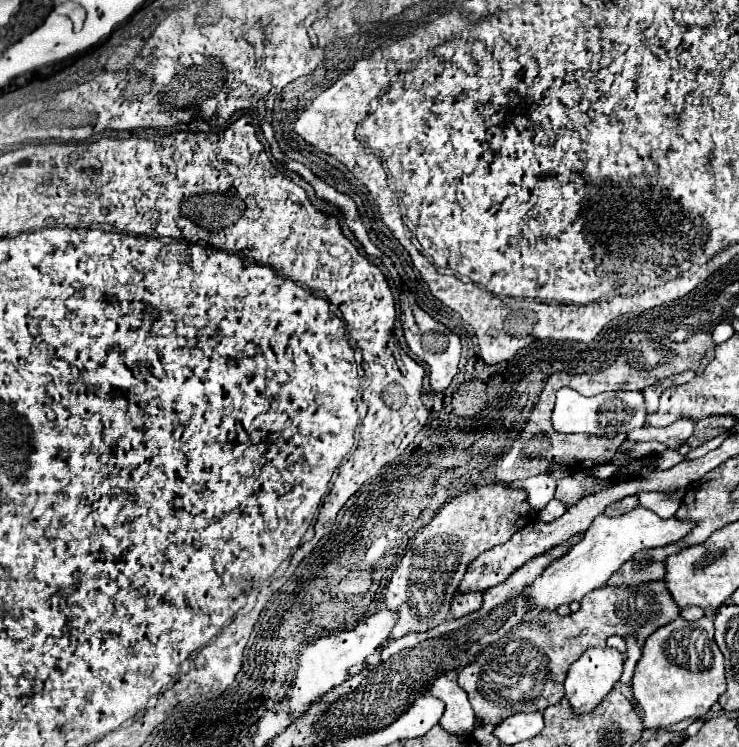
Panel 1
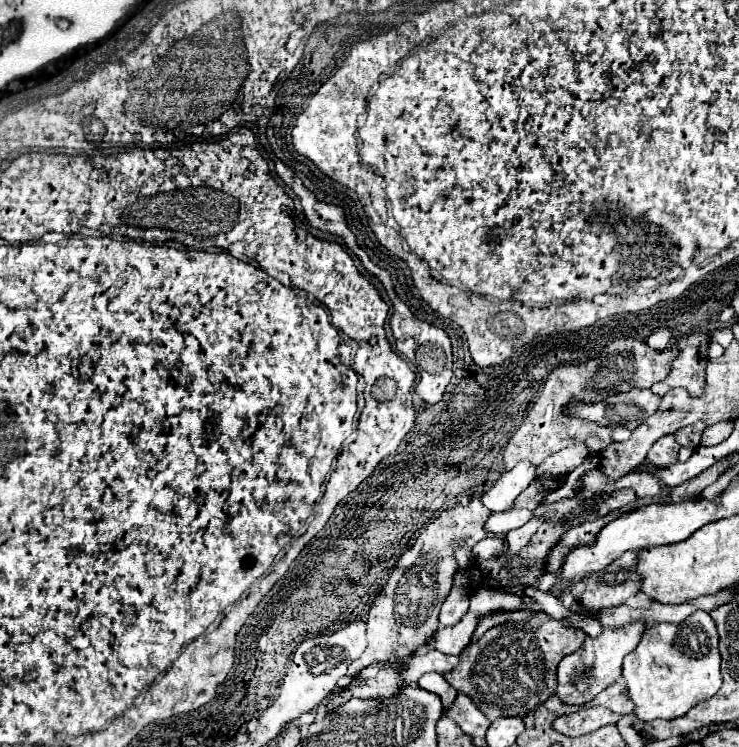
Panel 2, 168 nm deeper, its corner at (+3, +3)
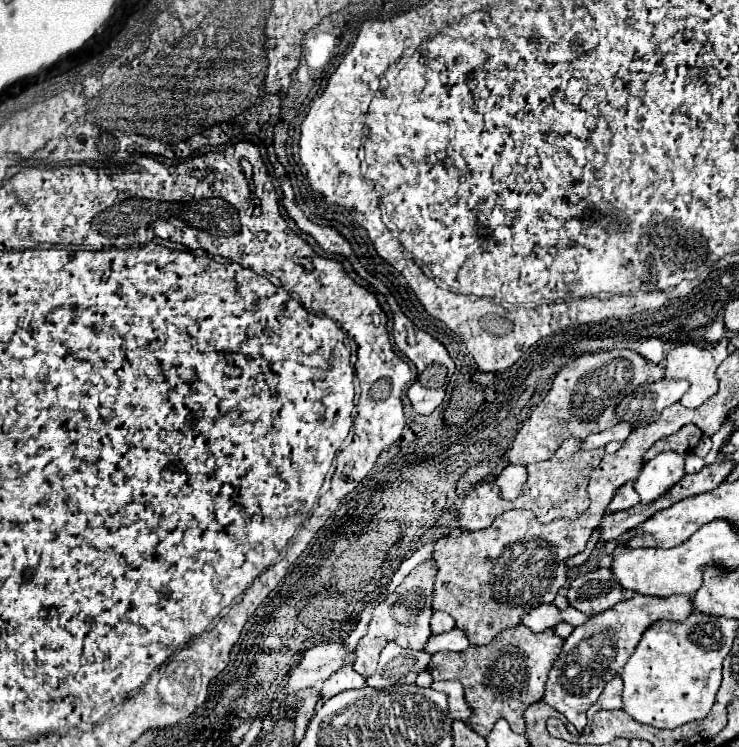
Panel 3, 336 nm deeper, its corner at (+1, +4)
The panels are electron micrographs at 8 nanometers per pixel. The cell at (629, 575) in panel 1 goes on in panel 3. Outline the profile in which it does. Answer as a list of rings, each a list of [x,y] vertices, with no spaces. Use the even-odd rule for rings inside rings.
[[[597,568],[581,578],[575,578],[567,590],[569,606],[587,616],[595,616],[623,598],[623,588],[611,580],[609,568]]]

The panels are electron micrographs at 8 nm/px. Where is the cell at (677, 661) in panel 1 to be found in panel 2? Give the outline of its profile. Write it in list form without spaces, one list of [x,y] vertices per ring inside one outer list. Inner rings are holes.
[[[697,611],[681,623],[661,623],[647,629],[633,653],[625,657],[623,677],[639,721],[675,719],[721,689],[719,637],[707,611]]]

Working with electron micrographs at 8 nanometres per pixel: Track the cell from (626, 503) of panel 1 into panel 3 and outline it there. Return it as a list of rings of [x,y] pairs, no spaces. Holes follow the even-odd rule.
[[[633,482],[623,484],[623,488],[619,488],[619,492],[613,496],[611,504],[609,504],[609,512],[619,512],[619,510],[627,510],[639,504],[639,494],[633,488]]]

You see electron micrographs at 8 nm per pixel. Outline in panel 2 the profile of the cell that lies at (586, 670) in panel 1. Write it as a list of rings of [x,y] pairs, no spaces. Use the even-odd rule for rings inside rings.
[[[643,623],[627,625],[623,629],[605,629],[601,637],[597,637],[597,639],[589,637],[585,641],[585,647],[575,651],[573,655],[567,655],[557,667],[557,677],[559,677],[557,695],[559,695],[559,699],[567,705],[585,705],[597,693],[601,693],[603,689],[613,685],[621,677],[623,659],[637,647],[637,641],[641,639],[643,629],[645,629]]]

